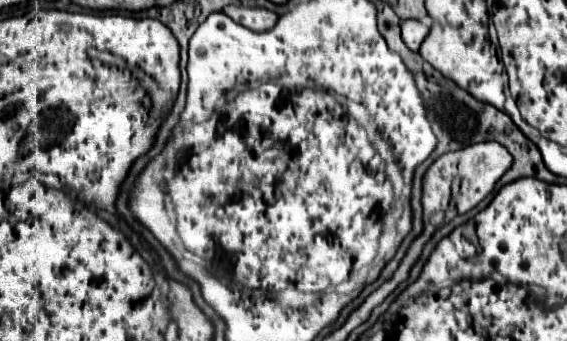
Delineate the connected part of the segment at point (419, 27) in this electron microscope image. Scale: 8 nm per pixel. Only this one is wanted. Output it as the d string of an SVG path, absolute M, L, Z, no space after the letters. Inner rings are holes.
M407 19L401 23L401 37L405 41L405 45L411 49L411 51L419 51L421 43L425 41L425 37L429 35L429 25L417 21L417 19Z

